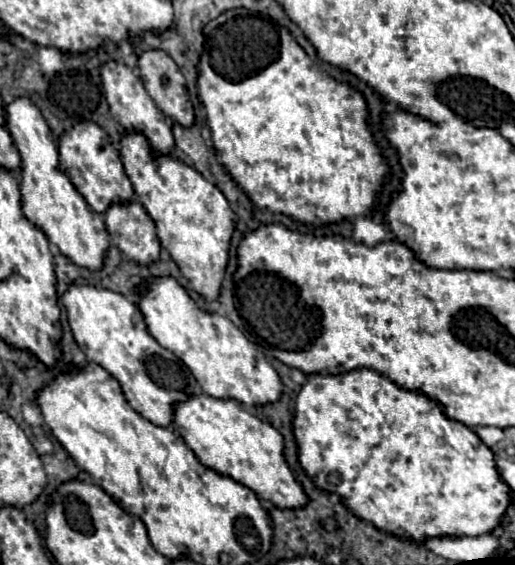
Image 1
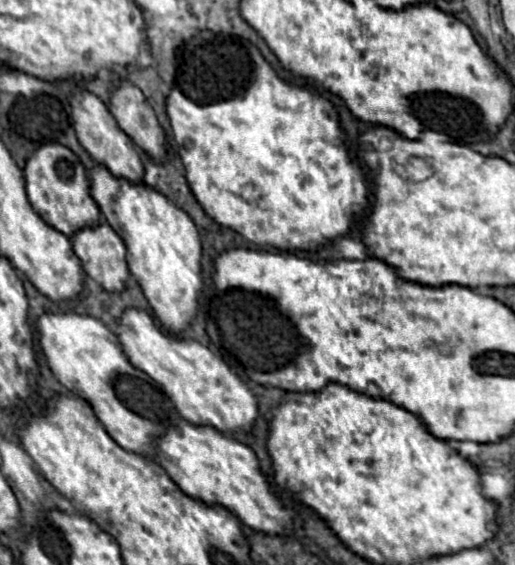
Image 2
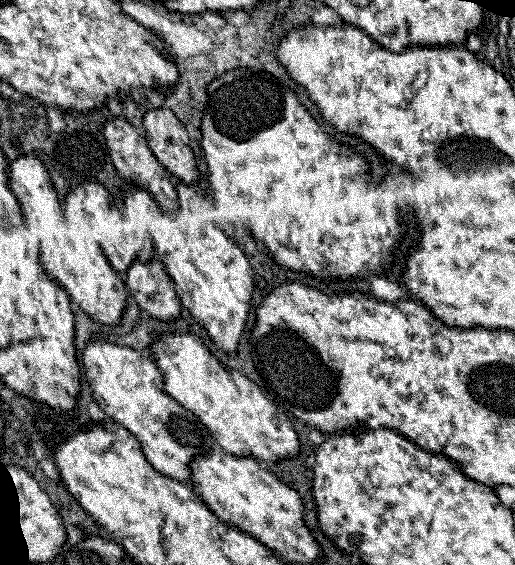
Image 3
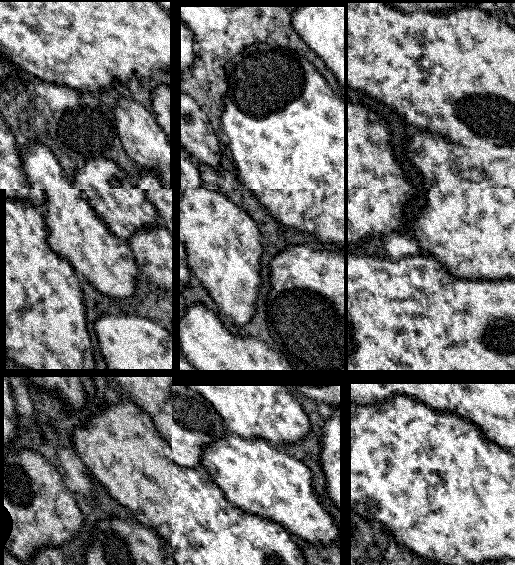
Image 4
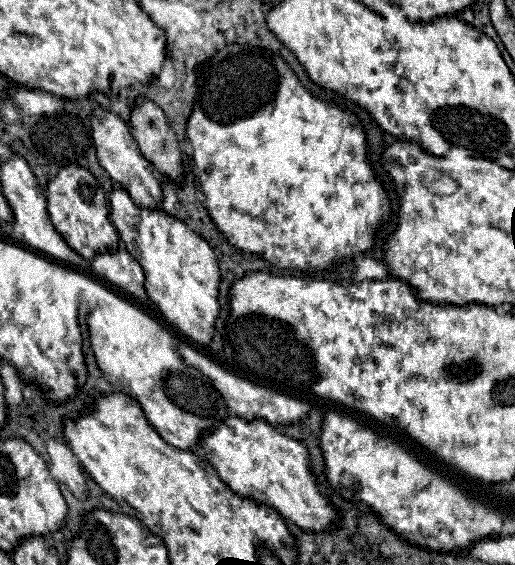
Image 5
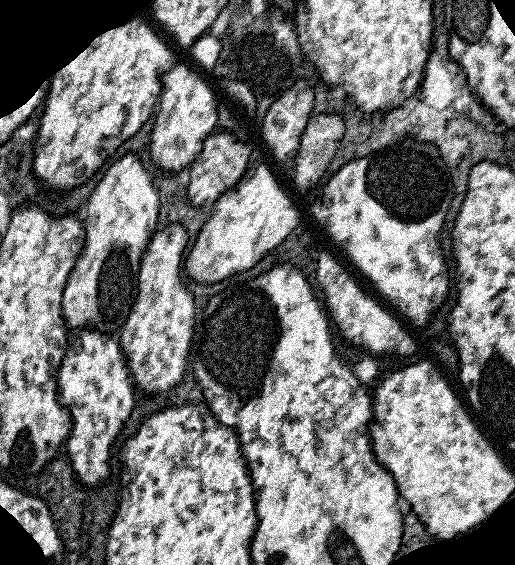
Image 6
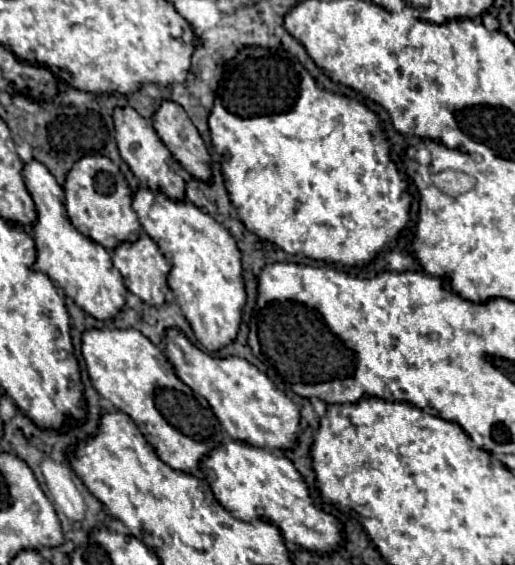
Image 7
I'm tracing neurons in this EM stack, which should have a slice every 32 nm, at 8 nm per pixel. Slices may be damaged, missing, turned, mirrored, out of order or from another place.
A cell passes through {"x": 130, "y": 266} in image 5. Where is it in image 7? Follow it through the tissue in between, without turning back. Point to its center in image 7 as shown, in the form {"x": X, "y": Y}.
{"x": 145, "y": 271}

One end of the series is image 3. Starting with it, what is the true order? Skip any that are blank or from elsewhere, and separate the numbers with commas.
3, 1, 4, 5, 2, 6, 7

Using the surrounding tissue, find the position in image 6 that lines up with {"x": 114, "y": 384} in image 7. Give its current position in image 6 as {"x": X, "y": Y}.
{"x": 103, "y": 212}

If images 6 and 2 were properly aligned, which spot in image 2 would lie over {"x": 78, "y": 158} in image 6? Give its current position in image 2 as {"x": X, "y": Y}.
{"x": 18, "y": 367}

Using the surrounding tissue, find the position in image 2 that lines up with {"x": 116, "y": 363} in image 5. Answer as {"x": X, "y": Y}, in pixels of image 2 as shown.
{"x": 65, "y": 363}

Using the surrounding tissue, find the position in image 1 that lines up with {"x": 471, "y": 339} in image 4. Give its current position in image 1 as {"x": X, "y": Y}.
{"x": 443, "y": 329}

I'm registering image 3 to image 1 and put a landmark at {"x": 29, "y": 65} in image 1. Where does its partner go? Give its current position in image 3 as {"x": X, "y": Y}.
{"x": 35, "y": 126}

